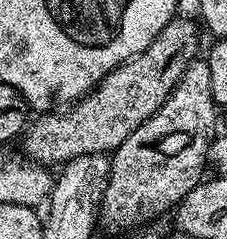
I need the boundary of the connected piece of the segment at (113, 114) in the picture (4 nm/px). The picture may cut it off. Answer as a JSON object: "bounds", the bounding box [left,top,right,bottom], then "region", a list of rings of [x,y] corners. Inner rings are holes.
{"bounds":[22,16,200,168],"region":[[[176,16],[136,58],[110,70],[85,97],[66,112],[47,112],[30,123],[22,135],[22,153],[48,168],[86,154],[114,152],[145,120],[149,120],[165,104],[173,88],[181,80],[185,68],[196,61],[195,37],[200,27],[192,19]]]}

